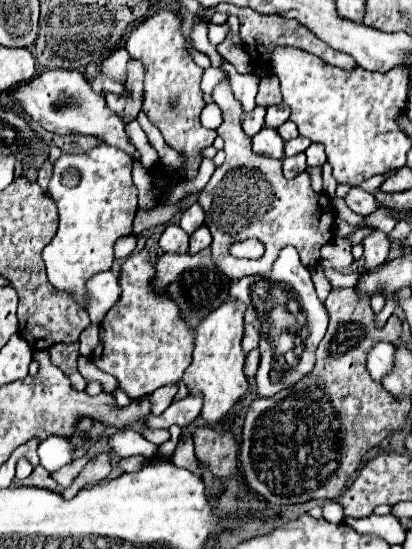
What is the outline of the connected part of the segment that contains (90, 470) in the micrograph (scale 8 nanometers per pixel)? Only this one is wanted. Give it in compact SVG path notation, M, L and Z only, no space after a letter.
M101 452L99 456L91 458L87 462L87 466L83 468L83 472L79 474L79 478L65 490L59 490L65 498L71 498L75 496L81 488L85 486L91 486L91 484L97 484L101 480L105 480L111 472L111 466L113 466L113 458L111 458L111 452Z

